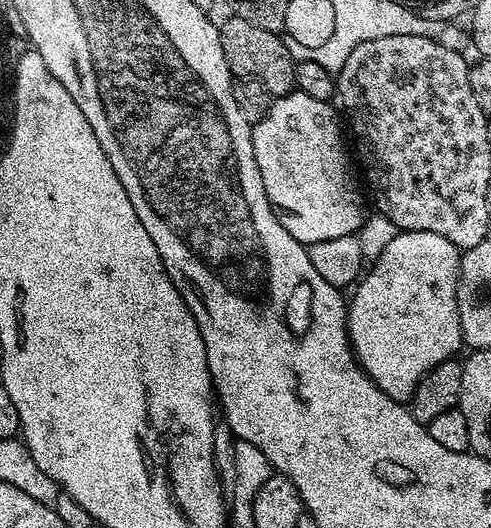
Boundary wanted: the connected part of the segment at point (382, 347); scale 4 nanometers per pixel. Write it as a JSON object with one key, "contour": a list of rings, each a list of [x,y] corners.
{"contour":[[[398,231],[397,236],[391,238],[387,250],[383,250],[383,254],[372,261],[370,268],[373,269],[370,272],[368,269],[352,289],[353,300],[351,296],[347,304],[349,344],[353,347],[354,357],[361,369],[391,399],[412,401],[422,378],[444,360],[456,357],[457,351],[463,348],[457,305],[460,264],[461,252],[454,244],[447,242],[443,234]]]}

